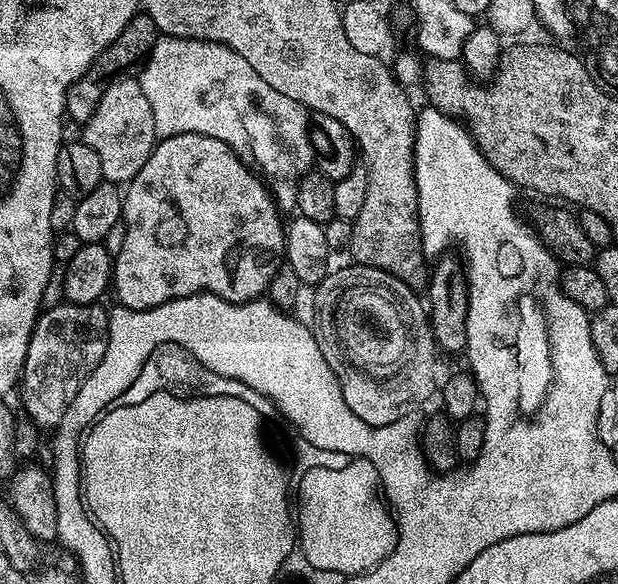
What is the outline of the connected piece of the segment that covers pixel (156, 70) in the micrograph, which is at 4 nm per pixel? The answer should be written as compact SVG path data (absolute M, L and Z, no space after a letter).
M169 34L158 36L155 47L143 62L139 80L143 95L147 95L147 103L151 103L151 115L155 119L158 138L184 133L211 135L211 139L227 143L227 147L235 150L238 157L247 155L247 163L260 171L263 177L271 173L277 179L291 179L295 175L302 177L314 168L315 152L309 138L311 117L305 106L275 91L275 87L259 76L251 63L247 63L247 59L231 51L231 47L217 41Z

